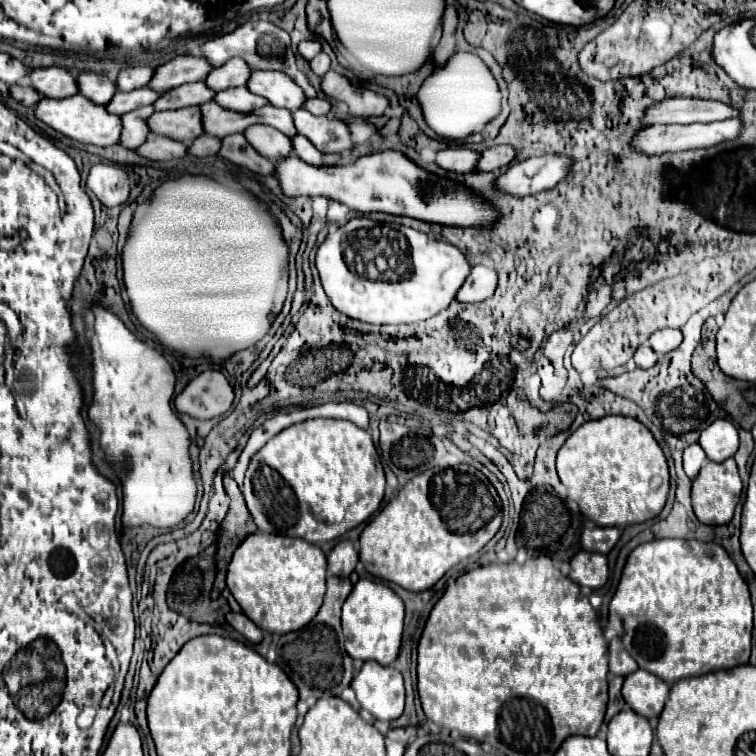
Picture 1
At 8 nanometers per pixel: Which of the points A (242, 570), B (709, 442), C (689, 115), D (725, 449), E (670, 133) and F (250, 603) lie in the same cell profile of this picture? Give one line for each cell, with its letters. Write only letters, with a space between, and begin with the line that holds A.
A F
B D
C
E

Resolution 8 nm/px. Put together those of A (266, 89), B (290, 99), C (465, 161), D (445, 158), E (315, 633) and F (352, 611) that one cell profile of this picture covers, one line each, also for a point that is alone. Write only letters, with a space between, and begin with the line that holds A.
A B
C D
E
F

